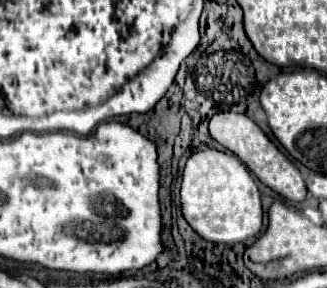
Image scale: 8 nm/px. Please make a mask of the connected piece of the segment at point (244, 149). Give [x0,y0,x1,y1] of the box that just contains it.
[209,112,307,202]

